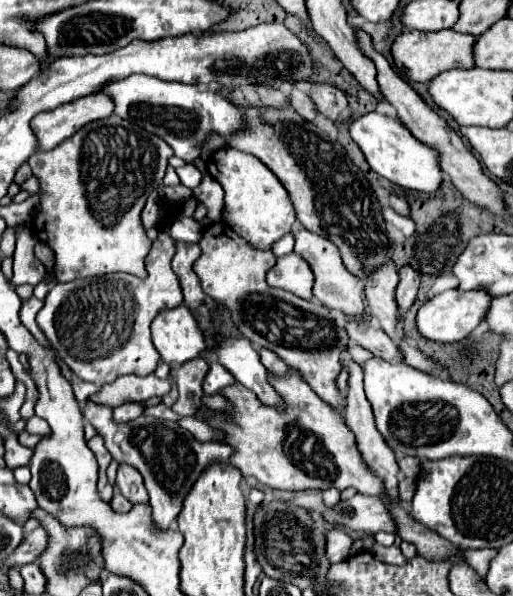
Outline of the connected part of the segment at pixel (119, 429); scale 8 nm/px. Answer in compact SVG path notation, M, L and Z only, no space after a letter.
M87 400L83 408L83 418L95 426L97 434L103 436L105 448L117 462L127 462L135 466L147 486L149 502L153 508L153 520L159 528L169 528L177 518L185 494L191 490L197 476L209 462L223 462L235 454L235 448L219 442L199 442L191 432L183 430L177 422L165 422L151 416L139 416L127 424L117 424L113 420L113 408L105 404L95 404Z

